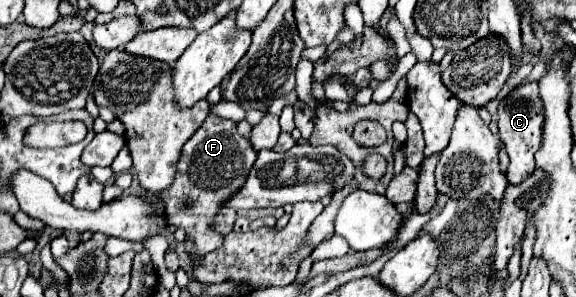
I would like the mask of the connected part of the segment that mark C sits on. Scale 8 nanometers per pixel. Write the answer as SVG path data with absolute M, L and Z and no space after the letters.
M523 82L519 88L515 88L507 98L501 100L499 106L499 136L505 144L505 150L511 158L511 164L507 168L507 180L509 184L521 184L527 176L535 170L535 152L541 144L541 132L543 132L543 106L539 100L537 82Z

